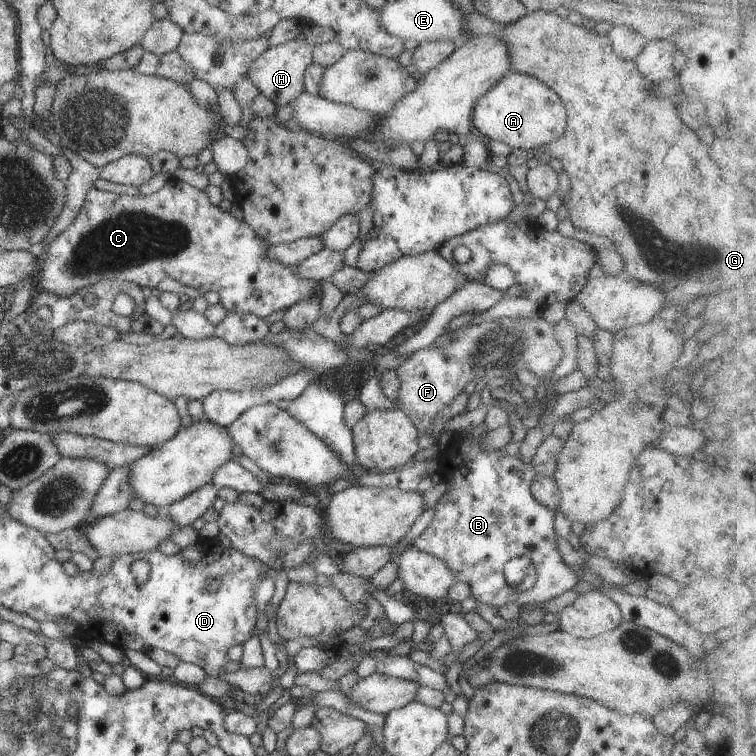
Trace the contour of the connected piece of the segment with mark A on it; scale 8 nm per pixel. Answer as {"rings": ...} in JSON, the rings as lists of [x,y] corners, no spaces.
{"rings":[[[510,73],[500,78],[476,101],[472,122],[490,140],[506,142],[524,153],[558,140],[566,132],[566,108],[558,94],[544,81],[526,73]]]}

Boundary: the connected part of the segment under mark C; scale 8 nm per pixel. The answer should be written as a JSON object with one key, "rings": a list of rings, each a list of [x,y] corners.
{"rings":[[[170,176],[166,184],[158,190],[150,194],[150,196],[144,196],[144,194],[137,195],[119,195],[109,191],[102,191],[96,188],[88,190],[86,194],[86,200],[82,204],[82,210],[78,212],[78,216],[74,218],[72,224],[65,228],[43,251],[42,257],[40,258],[39,272],[35,278],[35,284],[38,290],[44,290],[48,293],[56,294],[56,296],[70,296],[74,292],[79,292],[80,290],[89,290],[96,282],[104,280],[115,280],[115,281],[128,281],[132,284],[137,284],[142,288],[148,287],[150,289],[156,288],[158,283],[166,276],[172,277],[176,282],[184,284],[184,286],[190,286],[190,288],[196,288],[202,295],[206,292],[214,291],[218,292],[220,296],[219,303],[226,308],[228,313],[242,313],[242,314],[253,314],[258,318],[265,319],[267,316],[272,314],[272,312],[277,312],[278,310],[288,310],[292,308],[298,300],[312,299],[315,297],[322,298],[322,282],[320,280],[310,280],[310,278],[300,278],[298,272],[296,272],[295,266],[284,266],[280,264],[278,260],[270,260],[266,258],[268,250],[268,244],[262,236],[258,236],[256,232],[249,227],[246,221],[241,221],[236,219],[229,212],[223,211],[210,202],[208,195],[204,190],[198,189],[184,181],[178,179],[178,177]]]}

